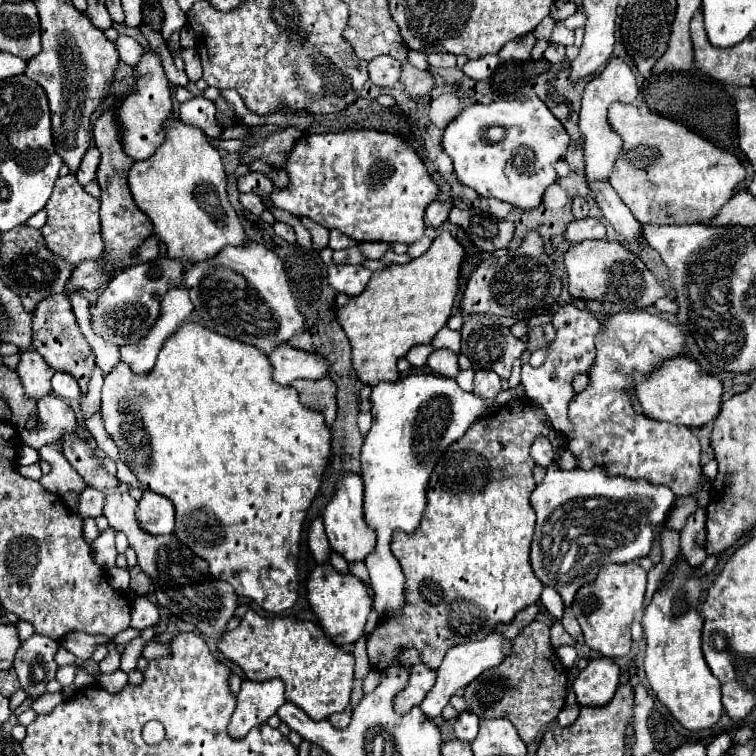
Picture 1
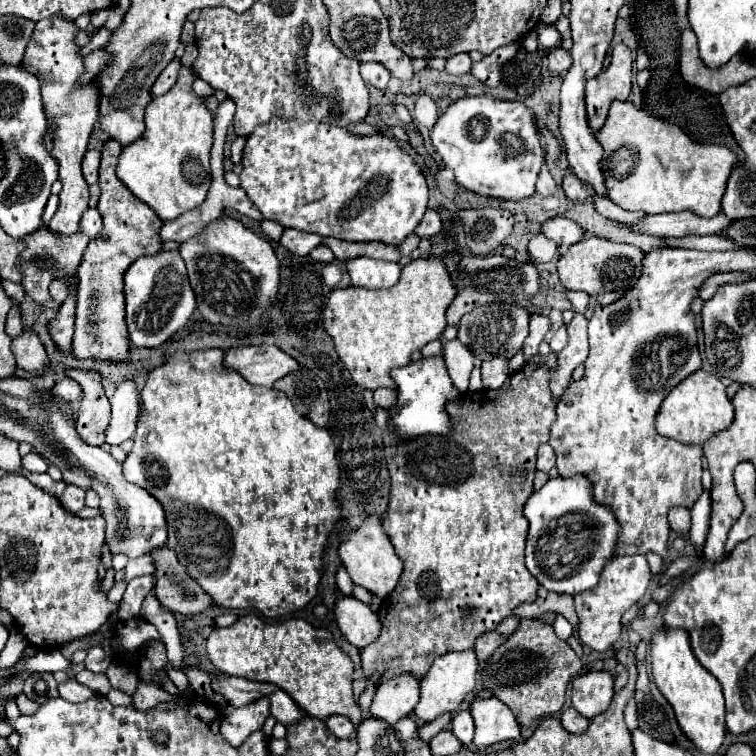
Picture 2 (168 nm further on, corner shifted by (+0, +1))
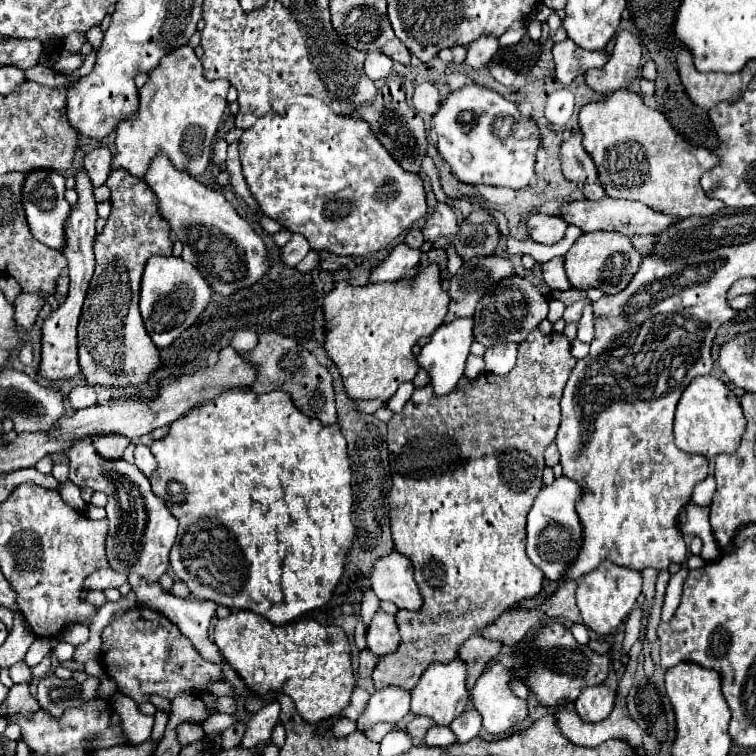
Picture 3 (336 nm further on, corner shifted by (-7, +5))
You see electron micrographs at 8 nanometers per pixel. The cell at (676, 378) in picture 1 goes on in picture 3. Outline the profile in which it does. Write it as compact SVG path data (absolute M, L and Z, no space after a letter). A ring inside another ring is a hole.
M700 376L684 390L674 418L676 446L688 454L702 454L712 460L718 454L732 454L740 446L740 438L746 430L746 420L740 410L738 398L714 376Z

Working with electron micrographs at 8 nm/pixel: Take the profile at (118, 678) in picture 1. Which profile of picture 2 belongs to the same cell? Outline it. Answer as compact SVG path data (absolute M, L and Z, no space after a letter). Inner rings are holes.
M112 689L106 697L114 706L129 706L132 704L132 697L120 690Z

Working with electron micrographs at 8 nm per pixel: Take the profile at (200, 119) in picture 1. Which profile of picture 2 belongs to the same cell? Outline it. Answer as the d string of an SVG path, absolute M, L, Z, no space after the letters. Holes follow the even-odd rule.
M161 250L153 256L137 258L125 272L125 322L133 346L159 346L183 328L193 314L193 290L187 280L185 262L179 250Z

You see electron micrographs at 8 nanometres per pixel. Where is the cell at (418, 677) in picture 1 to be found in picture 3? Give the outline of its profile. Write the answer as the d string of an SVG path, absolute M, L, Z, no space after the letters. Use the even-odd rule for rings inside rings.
M388 686L384 690L376 690L370 696L364 712L356 720L356 728L364 732L378 722L398 724L408 712L410 712L410 692Z

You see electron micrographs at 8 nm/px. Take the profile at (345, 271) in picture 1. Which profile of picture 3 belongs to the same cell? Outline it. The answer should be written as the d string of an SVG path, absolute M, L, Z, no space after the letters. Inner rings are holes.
M402 242L388 254L388 258L376 270L372 270L370 282L384 284L384 282L404 280L414 274L418 262L420 262L420 250L410 248L406 242Z

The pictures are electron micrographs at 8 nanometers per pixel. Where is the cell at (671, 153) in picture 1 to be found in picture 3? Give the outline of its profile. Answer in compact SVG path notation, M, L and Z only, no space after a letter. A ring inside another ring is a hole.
M614 90L606 96L602 96L596 102L590 102L582 106L580 110L580 130L582 130L582 146L590 154L592 162L598 170L598 182L612 198L626 198L626 200L638 200L650 206L652 210L658 210L662 214L670 216L708 216L720 210L724 204L720 200L712 200L704 194L700 186L700 176L710 170L716 164L716 156L710 150L694 148L686 140L682 140L676 130L670 126L670 122L664 118L660 110L654 110L644 104L642 96L632 90Z

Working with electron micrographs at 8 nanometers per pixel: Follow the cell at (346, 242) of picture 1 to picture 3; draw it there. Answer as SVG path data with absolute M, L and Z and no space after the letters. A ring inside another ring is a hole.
M292 234L288 244L280 250L280 260L282 260L282 264L288 264L288 266L294 268L308 252L310 252L308 240L300 234Z

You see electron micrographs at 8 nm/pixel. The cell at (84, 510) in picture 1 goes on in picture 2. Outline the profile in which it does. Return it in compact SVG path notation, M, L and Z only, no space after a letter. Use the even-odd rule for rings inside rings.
M67 486L65 488L65 492L61 494L61 504L69 510L69 512L73 512L73 514L77 514L85 504L83 504L83 490L81 488L77 488L77 486Z

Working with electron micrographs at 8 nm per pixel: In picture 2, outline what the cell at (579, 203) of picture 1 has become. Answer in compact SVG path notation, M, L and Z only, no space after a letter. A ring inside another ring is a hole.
M571 172L563 178L563 190L569 200L577 200L577 202L585 202L587 198L593 196L593 190L589 190L589 186L585 186L581 180L577 180Z

